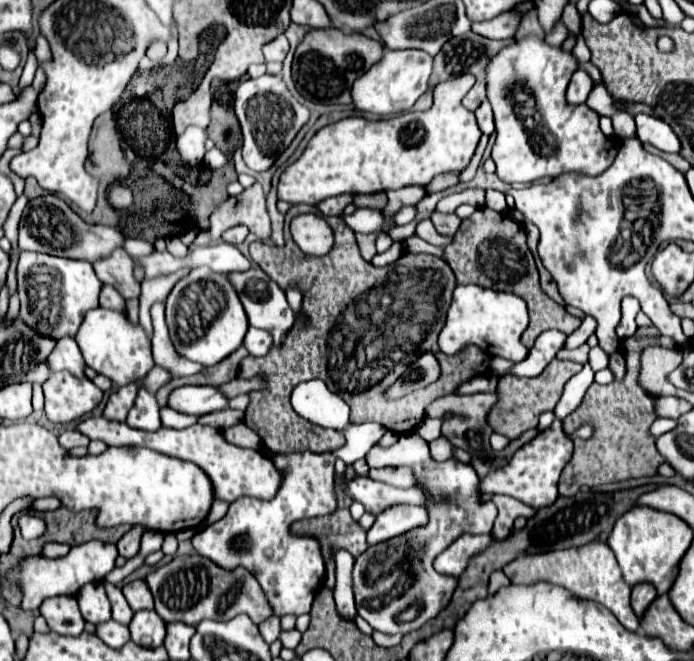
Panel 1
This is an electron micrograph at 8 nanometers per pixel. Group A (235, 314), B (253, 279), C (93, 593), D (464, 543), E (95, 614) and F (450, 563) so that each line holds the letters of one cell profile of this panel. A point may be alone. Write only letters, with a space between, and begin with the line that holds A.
A
B
C E
D F

